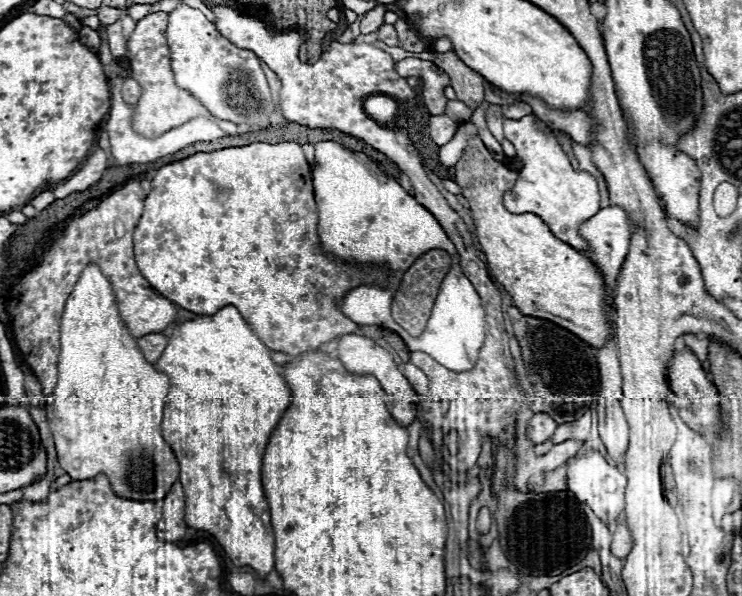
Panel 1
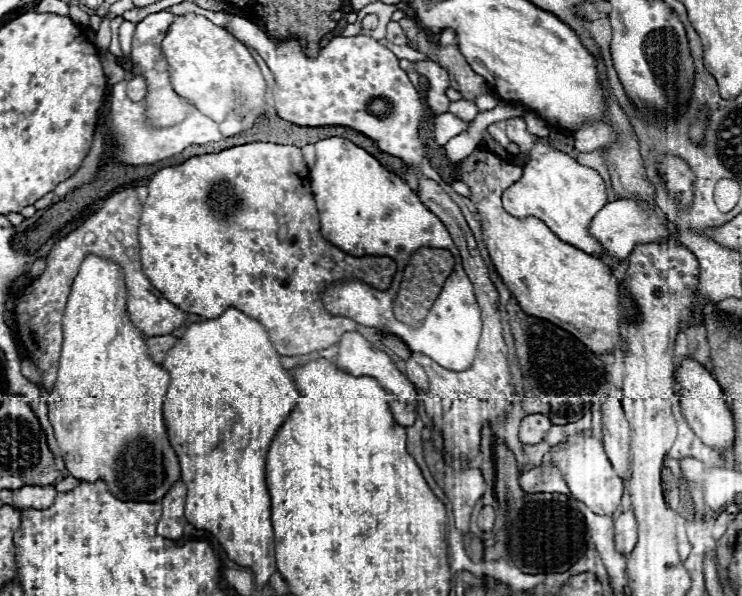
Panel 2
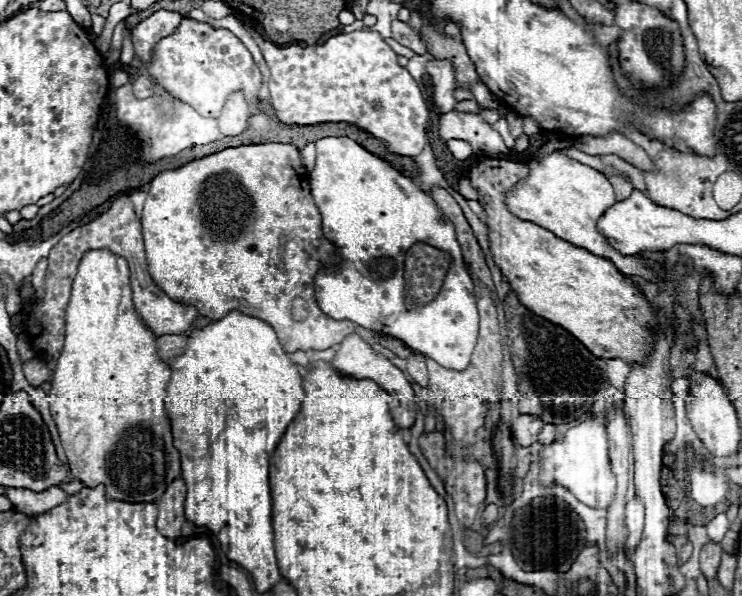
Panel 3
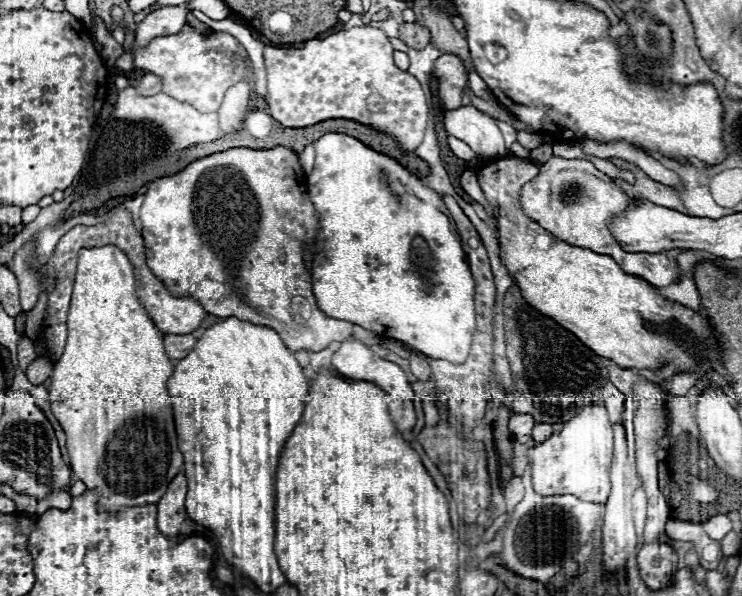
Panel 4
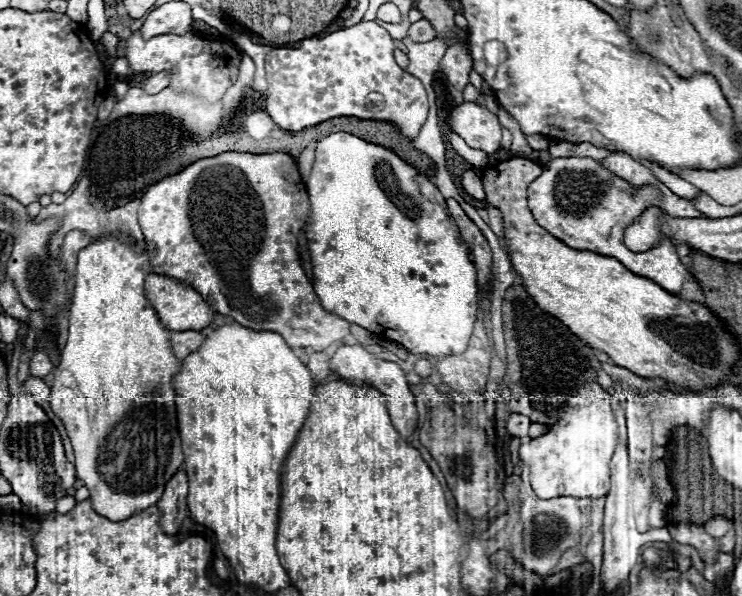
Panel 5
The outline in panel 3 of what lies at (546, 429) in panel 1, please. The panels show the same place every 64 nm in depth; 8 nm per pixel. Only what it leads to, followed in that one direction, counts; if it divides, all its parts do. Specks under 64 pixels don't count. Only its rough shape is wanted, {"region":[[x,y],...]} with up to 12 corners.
{"region":[[532,414],[518,416],[514,428],[520,446],[538,442],[546,422]]}

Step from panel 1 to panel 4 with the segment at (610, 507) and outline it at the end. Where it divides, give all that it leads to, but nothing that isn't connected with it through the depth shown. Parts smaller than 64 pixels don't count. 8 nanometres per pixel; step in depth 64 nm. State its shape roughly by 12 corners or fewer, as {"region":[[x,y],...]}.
{"region":[[584,406],[528,450],[534,490],[606,504],[612,424]]}

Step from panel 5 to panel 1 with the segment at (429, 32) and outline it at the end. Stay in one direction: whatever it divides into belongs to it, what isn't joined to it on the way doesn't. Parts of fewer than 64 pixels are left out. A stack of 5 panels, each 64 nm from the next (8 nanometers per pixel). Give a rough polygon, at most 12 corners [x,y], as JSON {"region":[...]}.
{"region":[[384,24],[378,30],[378,40],[396,46],[394,26]]}

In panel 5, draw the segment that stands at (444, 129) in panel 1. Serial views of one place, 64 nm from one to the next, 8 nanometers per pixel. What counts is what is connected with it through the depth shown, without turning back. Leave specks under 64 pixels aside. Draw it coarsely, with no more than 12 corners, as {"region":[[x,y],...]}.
{"region":[[474,102],[456,106],[450,130],[472,148],[502,146],[496,114]]}

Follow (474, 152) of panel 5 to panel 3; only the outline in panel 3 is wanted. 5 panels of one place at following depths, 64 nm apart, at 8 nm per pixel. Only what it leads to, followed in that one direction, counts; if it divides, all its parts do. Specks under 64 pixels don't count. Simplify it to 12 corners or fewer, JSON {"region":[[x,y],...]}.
{"region":[[452,138],[446,142],[456,160],[472,156],[470,144]]}

